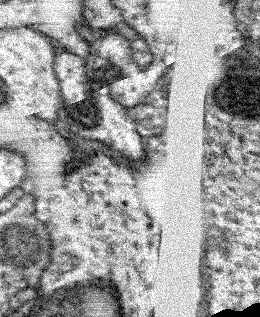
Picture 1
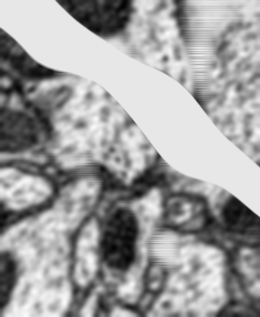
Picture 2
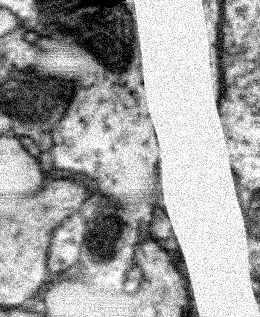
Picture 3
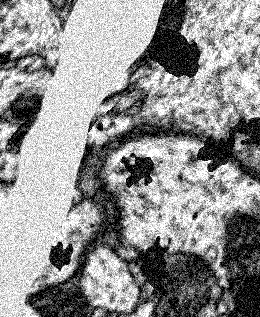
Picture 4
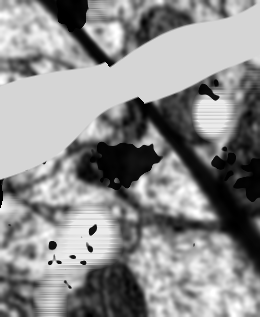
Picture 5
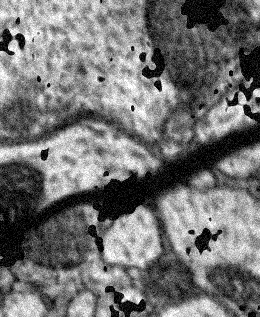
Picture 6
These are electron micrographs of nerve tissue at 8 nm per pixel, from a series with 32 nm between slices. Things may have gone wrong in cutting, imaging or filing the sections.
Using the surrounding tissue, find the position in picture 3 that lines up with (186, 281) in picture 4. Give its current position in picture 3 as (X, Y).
(46, 95)

